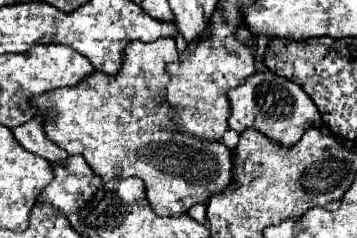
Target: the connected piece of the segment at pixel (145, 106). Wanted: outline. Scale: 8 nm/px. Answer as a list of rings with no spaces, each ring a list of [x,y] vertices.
[[[158,38],[154,42],[134,40],[124,50],[118,74],[110,76],[94,72],[88,76],[88,80],[80,82],[74,88],[58,88],[32,98],[32,108],[36,108],[38,116],[44,116],[42,126],[48,140],[52,140],[68,154],[82,154],[94,174],[98,174],[102,180],[138,176],[146,184],[146,200],[150,206],[154,206],[158,216],[180,216],[186,214],[192,204],[208,202],[212,194],[224,190],[230,184],[232,160],[230,150],[222,142],[206,142],[190,134],[170,130],[170,118],[166,114],[168,108],[166,104],[162,104],[166,96],[168,62],[178,62],[178,50],[172,38]]]

